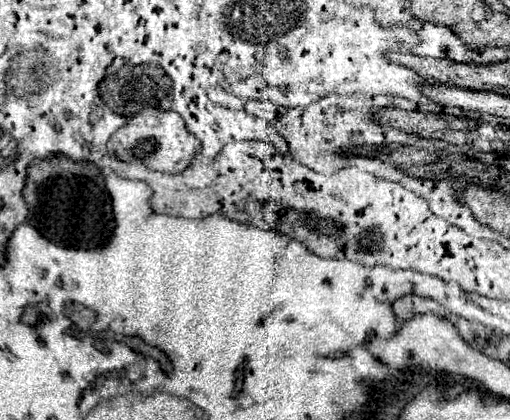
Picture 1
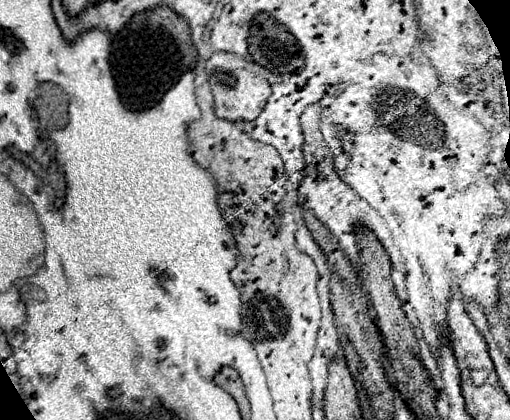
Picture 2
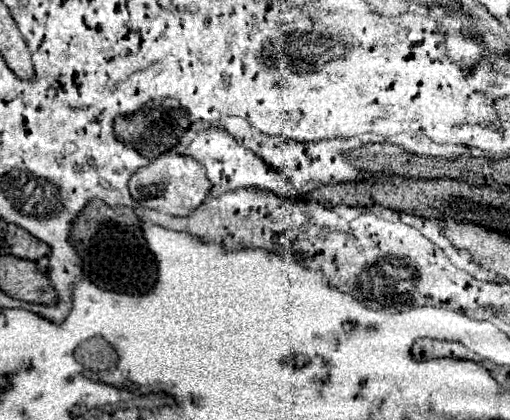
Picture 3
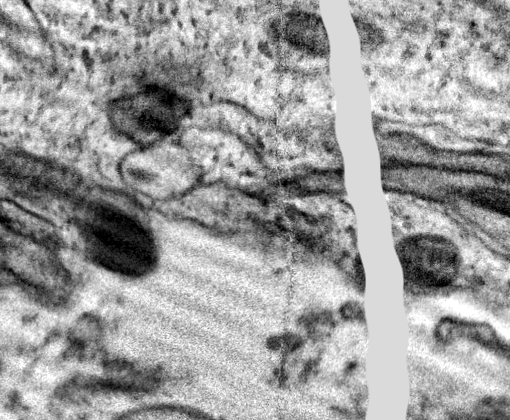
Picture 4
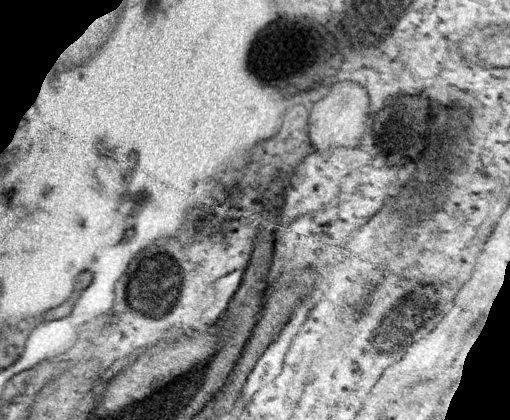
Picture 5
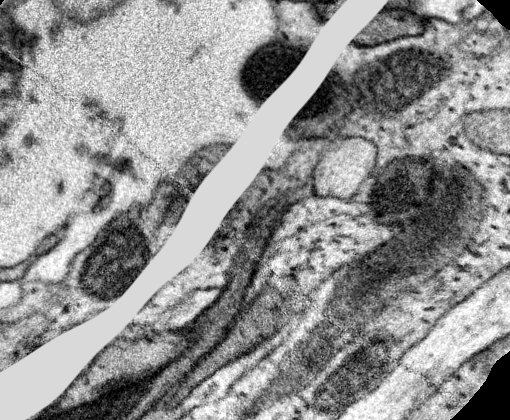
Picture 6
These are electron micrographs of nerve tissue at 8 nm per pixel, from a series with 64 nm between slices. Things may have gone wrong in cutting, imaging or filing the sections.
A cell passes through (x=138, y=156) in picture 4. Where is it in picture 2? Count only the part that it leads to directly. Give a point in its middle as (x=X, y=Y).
(x=241, y=89)

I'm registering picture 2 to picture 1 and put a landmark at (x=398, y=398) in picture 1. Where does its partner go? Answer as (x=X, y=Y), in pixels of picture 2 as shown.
(x=159, y=414)

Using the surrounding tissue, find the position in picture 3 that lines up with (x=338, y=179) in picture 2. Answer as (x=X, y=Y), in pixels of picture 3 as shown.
(x=313, y=148)

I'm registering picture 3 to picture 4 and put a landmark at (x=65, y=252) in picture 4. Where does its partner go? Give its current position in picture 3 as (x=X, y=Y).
(x=66, y=278)

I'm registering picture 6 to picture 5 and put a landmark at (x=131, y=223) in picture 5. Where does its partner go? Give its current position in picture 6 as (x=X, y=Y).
(x=108, y=189)

